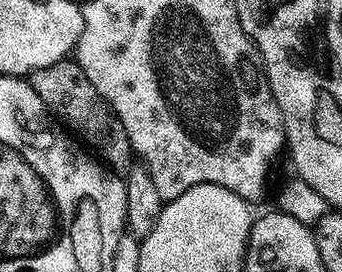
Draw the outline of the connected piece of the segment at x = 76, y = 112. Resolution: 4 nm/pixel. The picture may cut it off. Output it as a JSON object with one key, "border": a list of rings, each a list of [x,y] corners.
{"border":[[[66,59],[51,63],[51,67],[39,67],[34,73],[28,74],[27,80],[50,114],[70,134],[80,138],[112,172],[122,179],[134,172],[135,154],[131,147],[131,139],[127,139],[127,131],[123,131],[123,123],[119,123],[103,95],[95,91],[91,79],[87,79],[83,67],[79,67],[76,60]]]}

